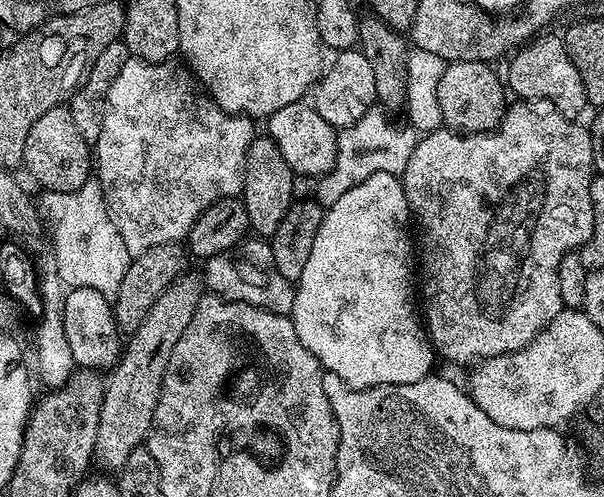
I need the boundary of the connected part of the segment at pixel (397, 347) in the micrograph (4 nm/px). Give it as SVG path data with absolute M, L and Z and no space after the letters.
M379 171L375 175L367 175L363 183L355 183L335 204L325 209L323 223L319 223L319 235L315 235L315 243L311 247L311 255L307 259L307 267L303 267L303 275L296 281L295 303L291 320L295 327L295 335L299 335L299 343L319 359L322 370L327 373L339 375L343 383L347 383L350 389L370 389L376 385L406 385L407 383L419 383L419 379L430 376L434 372L433 357L435 350L433 342L429 340L429 334L423 324L422 314L419 312L419 297L415 292L415 237L409 234L411 229L411 214L405 188L401 185L401 178L396 173Z

